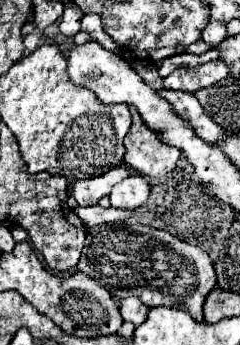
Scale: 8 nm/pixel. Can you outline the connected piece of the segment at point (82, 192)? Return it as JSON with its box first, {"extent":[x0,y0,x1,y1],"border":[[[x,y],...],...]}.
{"extent":[69,167,131,205],"border":[[[113,167],[109,173],[103,173],[101,177],[91,177],[91,179],[77,179],[69,183],[69,195],[77,201],[77,205],[95,205],[101,197],[109,195],[113,185],[127,179],[131,173],[125,167]]]}

